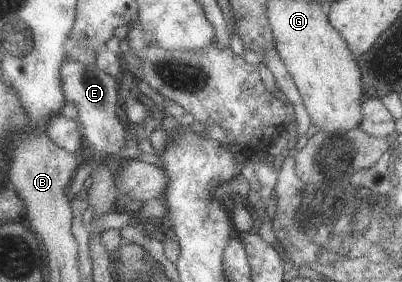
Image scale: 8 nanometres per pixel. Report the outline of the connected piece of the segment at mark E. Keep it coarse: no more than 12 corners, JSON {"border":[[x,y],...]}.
{"border":[[67,54],[59,67],[77,124],[110,156],[126,131],[115,115],[118,83]]}

